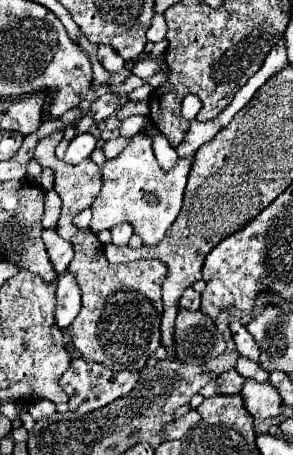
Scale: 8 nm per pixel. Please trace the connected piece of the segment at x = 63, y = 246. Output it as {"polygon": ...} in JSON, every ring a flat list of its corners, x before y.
{"polygon":[[45,229,43,231,43,243,47,247,47,253,49,253,49,259,55,267,57,273,63,273,69,265,69,261,73,259,73,247,69,241,65,241,63,237,57,235,55,229]]}

